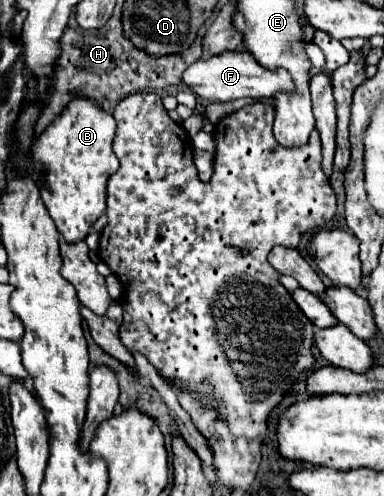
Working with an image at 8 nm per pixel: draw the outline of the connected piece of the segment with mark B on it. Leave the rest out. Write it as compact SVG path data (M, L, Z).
M75 97L33 141L31 175L35 175L35 181L41 185L41 197L51 219L69 243L85 239L89 227L105 211L107 181L111 173L119 169L119 159L113 153L113 135L113 115L99 109L99 105L87 97Z

